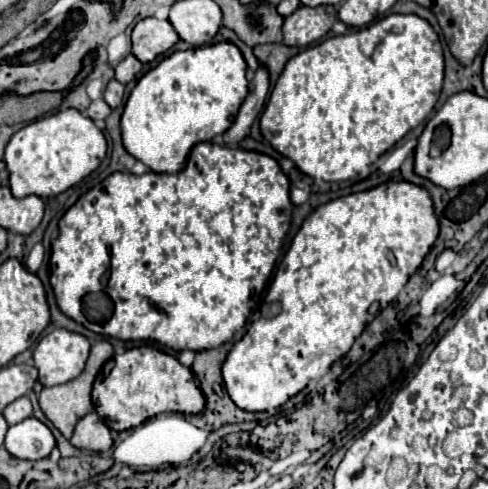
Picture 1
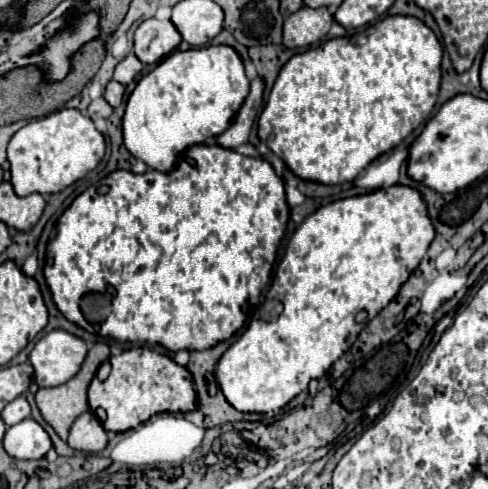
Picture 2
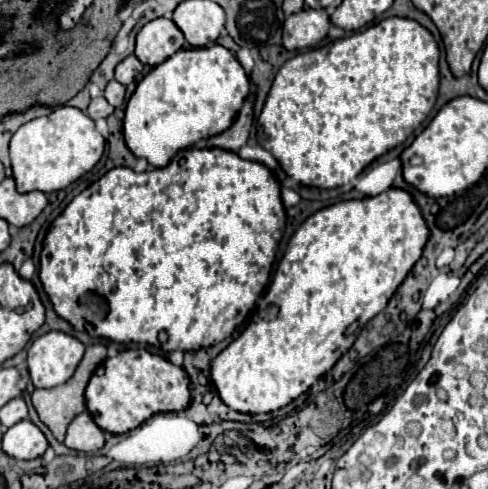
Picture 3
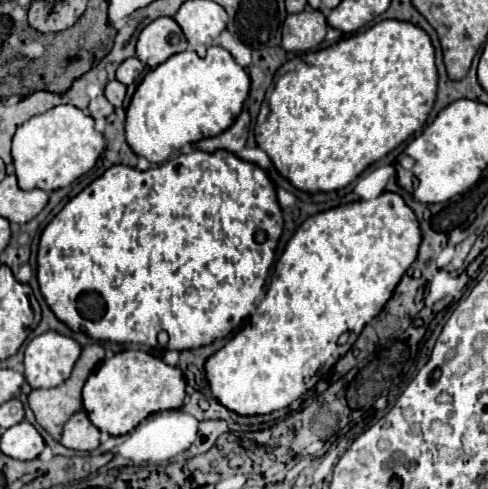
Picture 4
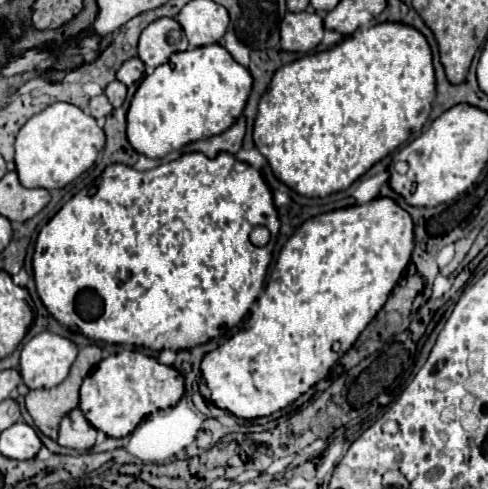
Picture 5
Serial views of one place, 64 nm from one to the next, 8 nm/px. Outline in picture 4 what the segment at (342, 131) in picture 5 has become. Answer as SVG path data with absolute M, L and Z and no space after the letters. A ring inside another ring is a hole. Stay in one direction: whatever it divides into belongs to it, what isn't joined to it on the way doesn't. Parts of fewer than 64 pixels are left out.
M382 20L360 34L350 34L328 48L306 52L280 66L256 120L256 144L298 190L332 192L348 186L370 164L424 126L436 100L436 84L438 70L430 36L416 24Z

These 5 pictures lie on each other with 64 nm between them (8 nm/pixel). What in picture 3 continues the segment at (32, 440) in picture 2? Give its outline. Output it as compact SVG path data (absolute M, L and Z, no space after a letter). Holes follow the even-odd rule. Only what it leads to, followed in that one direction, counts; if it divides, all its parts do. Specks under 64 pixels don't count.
M30 420L10 426L2 438L2 450L16 460L40 458L48 448L44 432Z

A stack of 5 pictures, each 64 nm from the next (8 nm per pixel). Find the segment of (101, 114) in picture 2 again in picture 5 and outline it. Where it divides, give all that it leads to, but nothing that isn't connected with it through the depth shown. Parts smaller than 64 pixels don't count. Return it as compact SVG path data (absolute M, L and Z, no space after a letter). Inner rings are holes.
M102 94L102 96L96 96L90 100L90 114L94 118L104 118L112 112L112 104L108 102L108 98Z

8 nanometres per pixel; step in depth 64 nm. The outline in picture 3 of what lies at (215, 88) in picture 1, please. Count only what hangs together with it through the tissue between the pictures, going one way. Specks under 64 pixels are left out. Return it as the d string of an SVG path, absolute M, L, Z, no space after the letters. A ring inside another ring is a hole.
M214 44L210 48L180 50L162 64L158 64L152 72L148 72L136 86L126 106L124 142L134 156L146 158L148 164L154 168L164 168L170 164L176 152L228 130L238 110L242 108L242 102L246 100L248 92L250 92L250 80L232 50L220 44Z

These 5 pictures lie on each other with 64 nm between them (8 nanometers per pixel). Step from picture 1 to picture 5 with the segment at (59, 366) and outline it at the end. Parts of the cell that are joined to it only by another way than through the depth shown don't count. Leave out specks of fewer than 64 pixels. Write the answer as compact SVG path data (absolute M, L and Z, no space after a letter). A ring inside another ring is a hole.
M40 332L32 340L28 340L20 354L20 376L28 388L52 388L66 380L70 366L78 356L78 346L54 332Z

